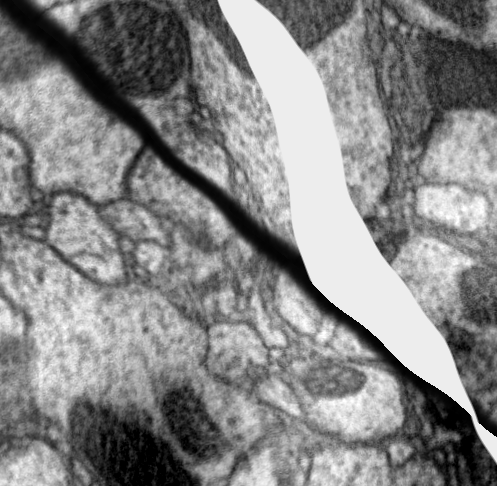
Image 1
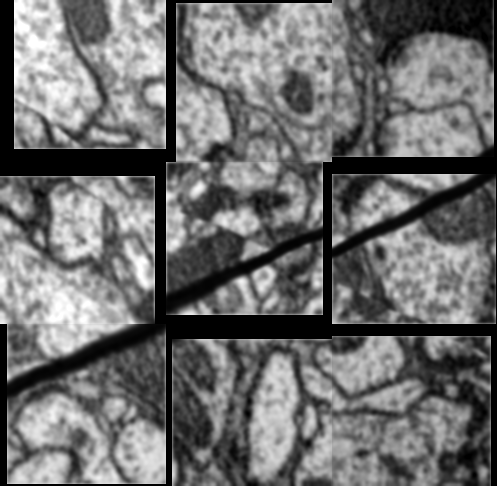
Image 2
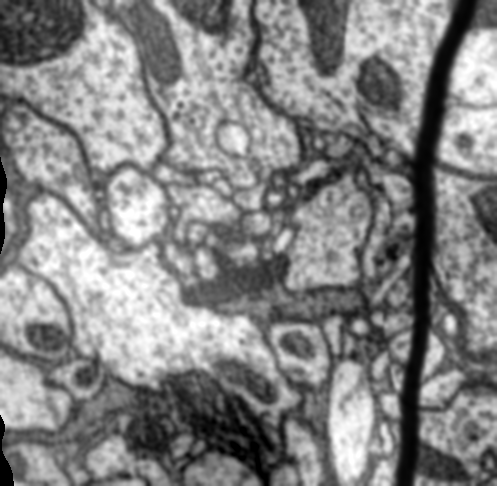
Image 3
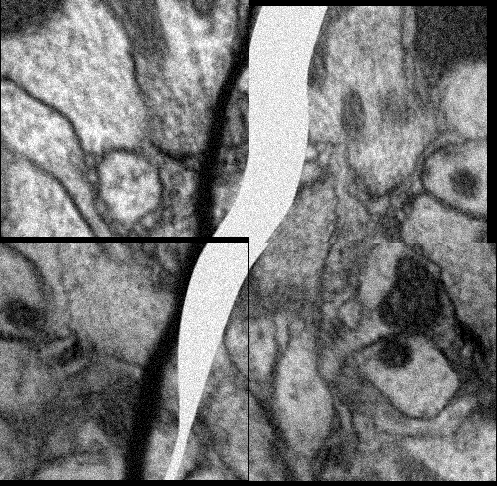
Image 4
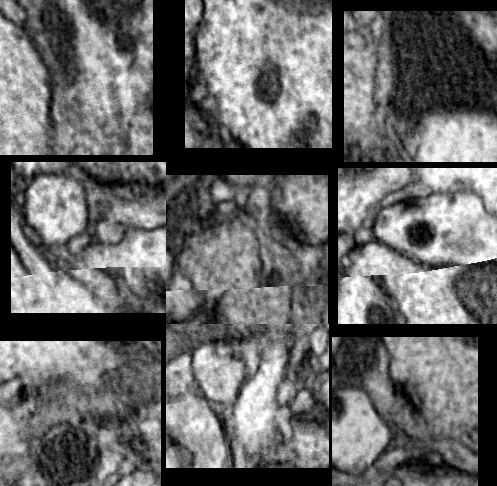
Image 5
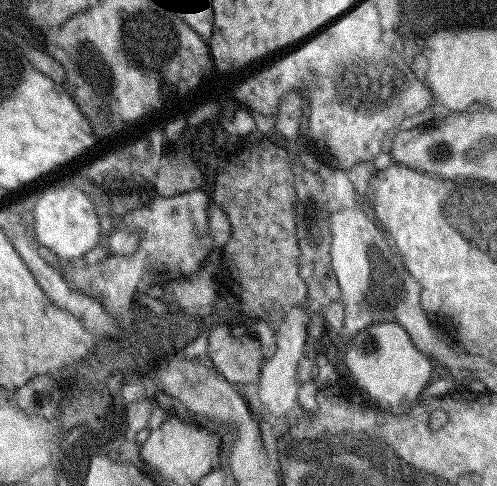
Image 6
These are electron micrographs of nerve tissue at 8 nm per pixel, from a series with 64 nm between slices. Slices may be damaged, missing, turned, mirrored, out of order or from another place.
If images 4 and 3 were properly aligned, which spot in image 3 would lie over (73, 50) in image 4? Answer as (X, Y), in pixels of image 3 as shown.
(87, 69)

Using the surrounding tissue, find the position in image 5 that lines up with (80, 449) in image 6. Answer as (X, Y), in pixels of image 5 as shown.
(60, 446)

